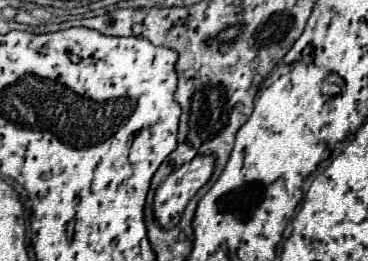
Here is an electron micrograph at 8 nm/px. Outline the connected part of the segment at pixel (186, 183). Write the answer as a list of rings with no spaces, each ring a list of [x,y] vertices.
[[[195,157],[167,177],[155,191],[155,217],[163,229],[179,223],[187,203],[209,181],[215,167],[215,157]]]

